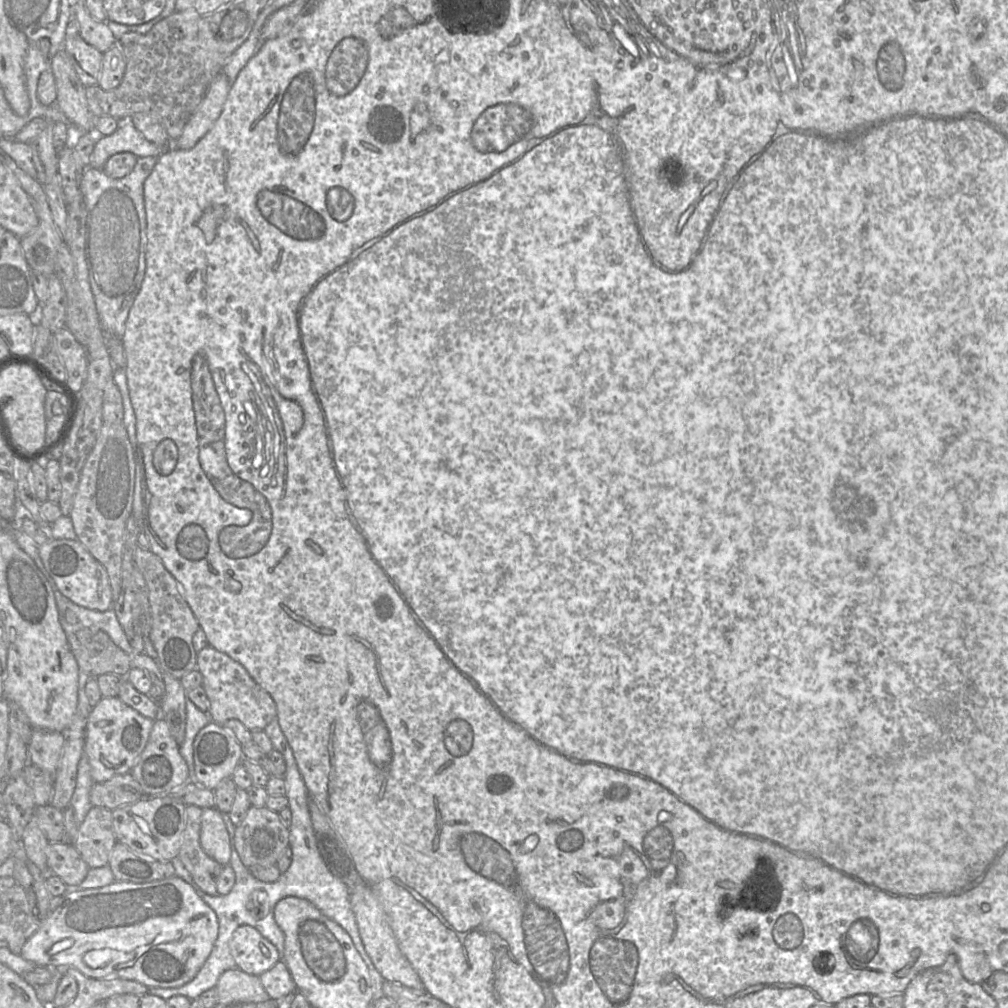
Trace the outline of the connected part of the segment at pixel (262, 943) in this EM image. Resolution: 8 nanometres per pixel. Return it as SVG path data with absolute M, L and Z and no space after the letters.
M239 926L229 940L229 949L237 969L260 976L279 961L278 949L251 926Z

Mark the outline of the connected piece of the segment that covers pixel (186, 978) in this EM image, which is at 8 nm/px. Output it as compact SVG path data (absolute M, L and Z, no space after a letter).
M178 877L148 883L129 883L114 881L112 884L84 890L69 890L64 901L46 918L43 925L24 943L20 956L37 966L47 968L74 968L93 979L119 978L138 982L148 988L178 988L192 981L208 959L219 933L219 922L216 913L198 896L194 887Z

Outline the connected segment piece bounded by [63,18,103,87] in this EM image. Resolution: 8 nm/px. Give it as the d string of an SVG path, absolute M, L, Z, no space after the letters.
M72 18L66 28L63 50L71 59L83 85L85 87L97 86L103 53L89 45L81 37L78 22Z

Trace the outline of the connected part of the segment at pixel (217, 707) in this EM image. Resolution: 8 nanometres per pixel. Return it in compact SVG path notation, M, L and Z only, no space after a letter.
M207 646L197 653L197 671L203 677L202 688L210 702L208 716L222 725L227 720L240 721L250 731L263 731L273 720L277 720L276 704L271 695L261 687L243 665L227 654Z

